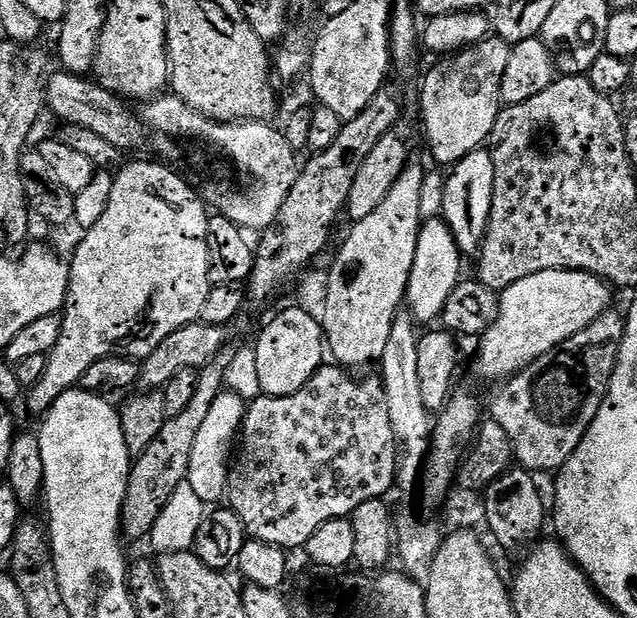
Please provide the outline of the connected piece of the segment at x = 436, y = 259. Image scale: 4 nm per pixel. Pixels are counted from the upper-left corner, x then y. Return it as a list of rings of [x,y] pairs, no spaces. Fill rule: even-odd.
[[[440,217],[422,221],[415,248],[415,264],[411,264],[409,283],[405,289],[408,313],[412,314],[418,323],[436,323],[440,319],[447,304],[447,296],[451,296],[458,282],[462,281],[461,261],[463,255],[448,223]]]

